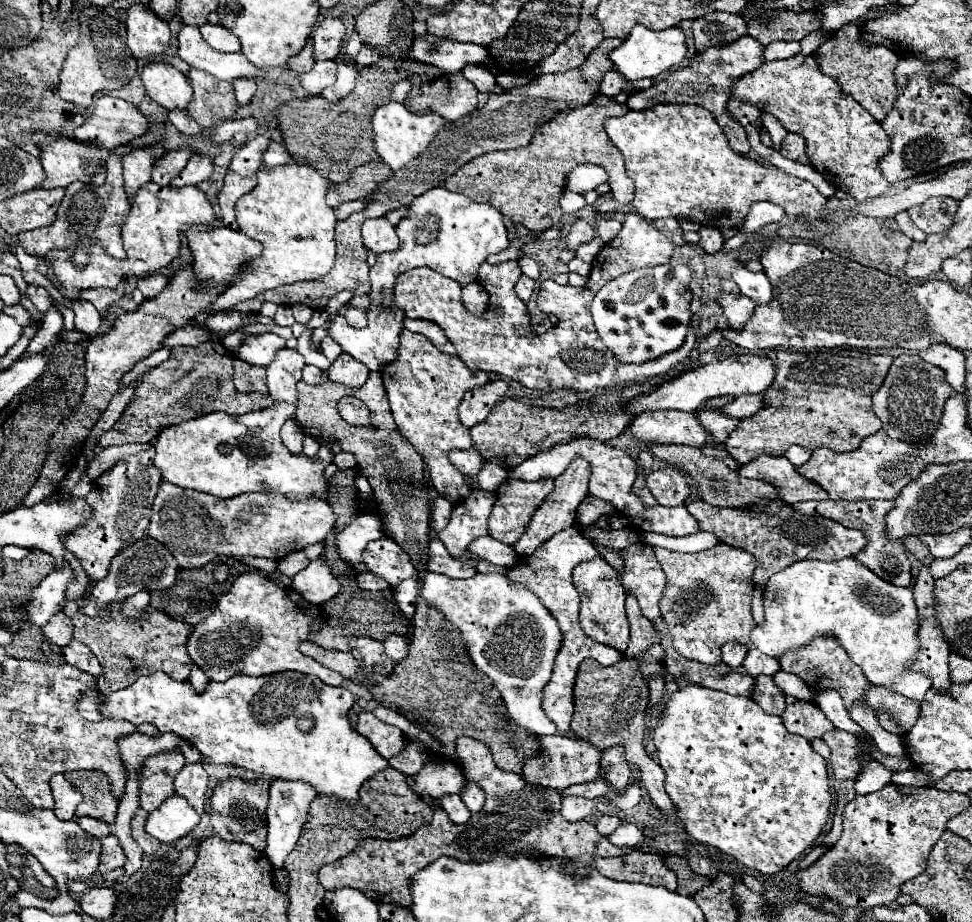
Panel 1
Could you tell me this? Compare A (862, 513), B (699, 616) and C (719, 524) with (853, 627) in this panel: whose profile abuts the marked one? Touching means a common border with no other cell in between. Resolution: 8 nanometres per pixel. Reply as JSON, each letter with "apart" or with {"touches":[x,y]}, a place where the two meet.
{"A":{"touches":[879,575]},"B":{"touches":[750,634]},"C":{"touches":[807,558]}}

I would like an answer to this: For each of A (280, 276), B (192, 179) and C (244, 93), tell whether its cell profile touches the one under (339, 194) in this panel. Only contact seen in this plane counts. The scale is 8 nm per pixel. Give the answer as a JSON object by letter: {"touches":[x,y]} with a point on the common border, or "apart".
{"A":{"touches":[326,200]},"B":"apart","C":"apart"}

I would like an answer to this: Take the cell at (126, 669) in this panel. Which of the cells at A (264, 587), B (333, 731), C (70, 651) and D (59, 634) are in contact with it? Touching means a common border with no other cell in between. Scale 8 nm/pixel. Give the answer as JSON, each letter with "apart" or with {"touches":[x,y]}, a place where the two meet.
{"A":{"touches":[187,647]},"B":{"touches":[148,674]},"C":{"touches":[92,653]},"D":{"touches":[73,630]}}

